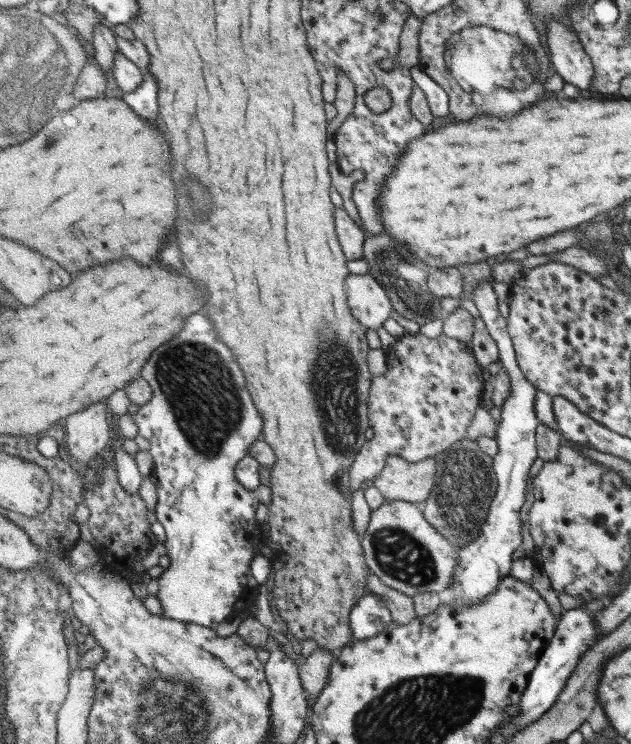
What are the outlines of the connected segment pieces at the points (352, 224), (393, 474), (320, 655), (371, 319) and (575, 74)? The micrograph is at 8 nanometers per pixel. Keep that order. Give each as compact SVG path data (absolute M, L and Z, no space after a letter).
M344 208L336 210L336 231L348 260L362 259L366 232Z
M389 456L385 468L374 481L387 500L403 500L422 505L436 488L435 458L409 462L401 456Z
M319 647L302 665L299 665L300 678L310 698L317 698L328 686L331 667L336 658L337 655Z
M352 275L347 284L348 303L356 319L370 329L383 327L394 310L385 288L371 275Z
M549 20L546 27L547 44L552 58L552 64L564 81L573 84L577 89L590 90L593 86L593 61L584 49L580 37L567 24Z

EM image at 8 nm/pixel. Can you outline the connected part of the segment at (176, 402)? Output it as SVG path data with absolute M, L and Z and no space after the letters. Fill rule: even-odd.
M193 314L189 320L185 320L183 329L159 350L155 351L145 366L141 370L141 377L147 379L152 385L153 398L142 407L139 408L135 415L136 424L139 427L140 434L150 443L150 454L154 462L152 477L157 484L158 502L155 508L173 508L173 510L155 510L158 522L165 528L166 540L164 546L166 554L170 559L170 565L162 572L159 577L159 586L156 588L157 596L163 604L162 616L167 619L180 621L181 623L197 624L206 628L219 628L221 622L225 622L232 616L240 612L247 612L251 605L259 596L259 582L255 580L255 576L251 574L251 560L257 555L261 555L259 544L261 544L261 536L257 530L258 523L255 519L255 512L259 508L259 498L253 490L245 488L239 480L237 480L236 468L237 463L241 462L249 454L249 447L257 442L257 439L263 438L264 420L259 410L256 408L253 396L249 394L249 388L245 384L245 372L239 368L233 352L219 340L219 334L215 332L215 326L209 322L207 316L201 314ZM161 492L191 492L191 494L177 494L177 496L165 496L167 500L163 502Z

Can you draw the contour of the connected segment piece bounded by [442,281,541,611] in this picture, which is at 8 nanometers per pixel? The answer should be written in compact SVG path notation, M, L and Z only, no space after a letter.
M492 281L483 282L473 293L475 293L473 300L481 311L481 318L489 334L497 341L500 363L511 377L511 394L503 404L502 417L498 423L496 438L498 453L494 456L494 469L498 478L497 494L477 539L458 548L459 563L453 573L453 585L442 597L446 604L451 604L453 611L475 607L475 604L487 600L489 594L497 591L501 580L511 575L513 563L516 562L513 560L513 554L523 544L521 510L527 504L527 492L531 488L529 474L538 457L536 432L541 423L536 414L537 387L531 384L518 363L516 347L508 328L508 318L503 318L503 314L499 312L497 294L493 290Z

